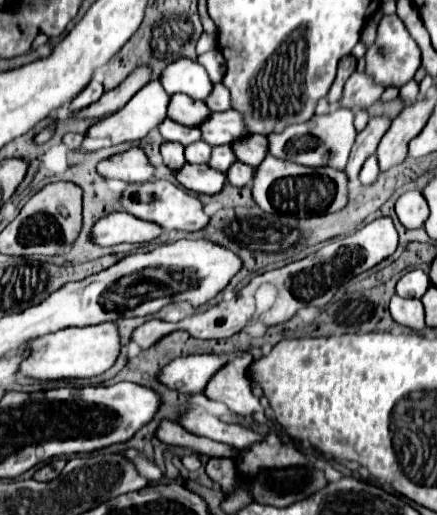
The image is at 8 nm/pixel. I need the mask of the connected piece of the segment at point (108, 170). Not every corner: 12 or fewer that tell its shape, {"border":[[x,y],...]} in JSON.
{"border":[[143,149],[103,159],[97,173],[105,179],[145,183],[155,167]]}

